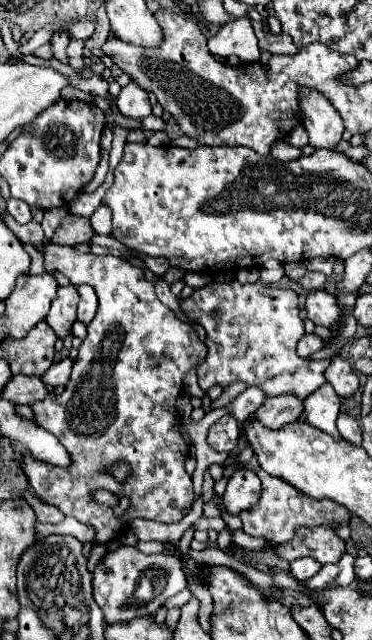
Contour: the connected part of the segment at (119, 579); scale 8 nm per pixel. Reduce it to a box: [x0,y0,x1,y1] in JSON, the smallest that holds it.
[92,546,186,624]

